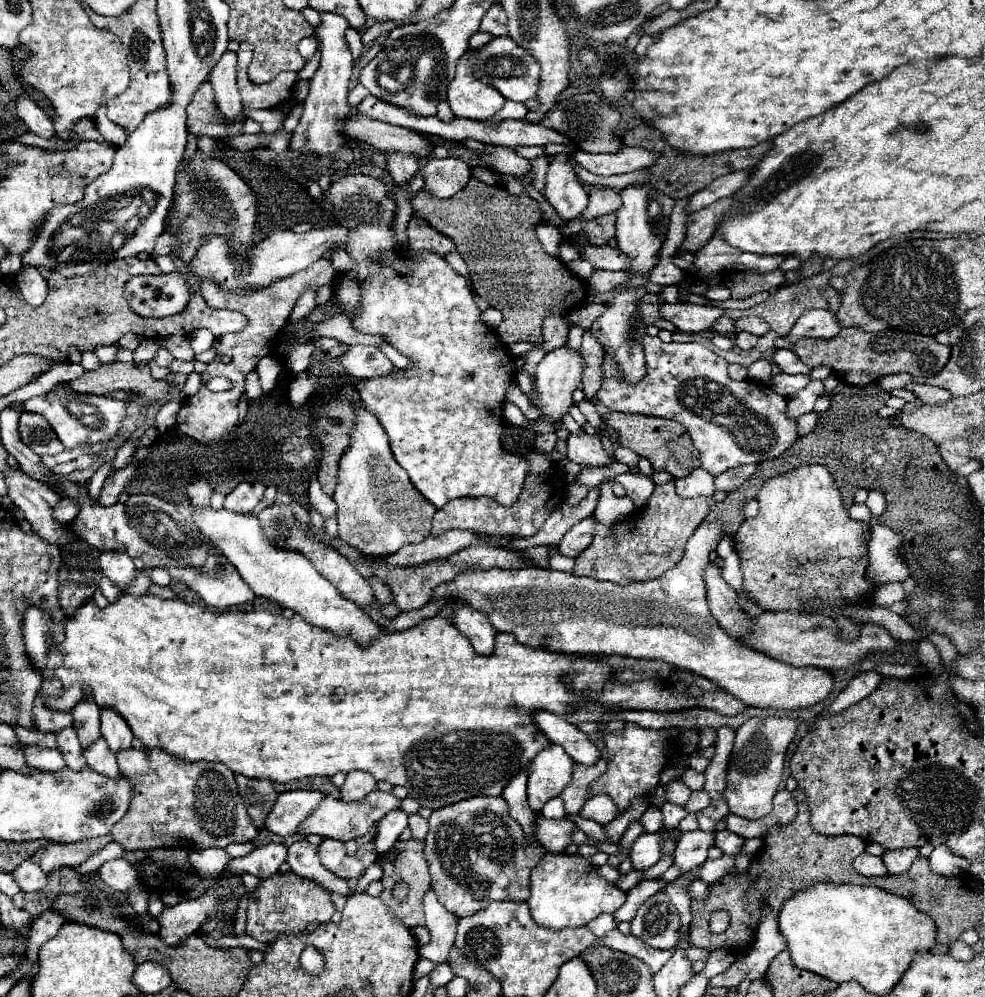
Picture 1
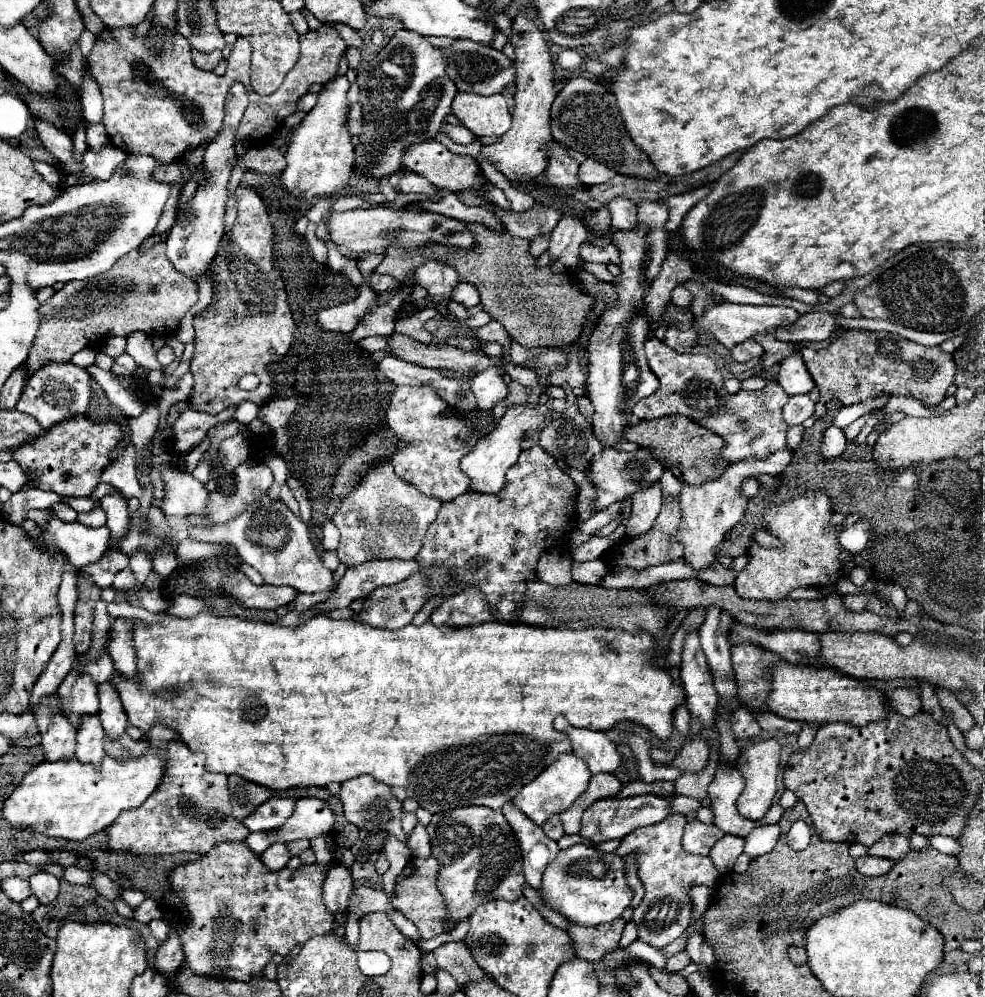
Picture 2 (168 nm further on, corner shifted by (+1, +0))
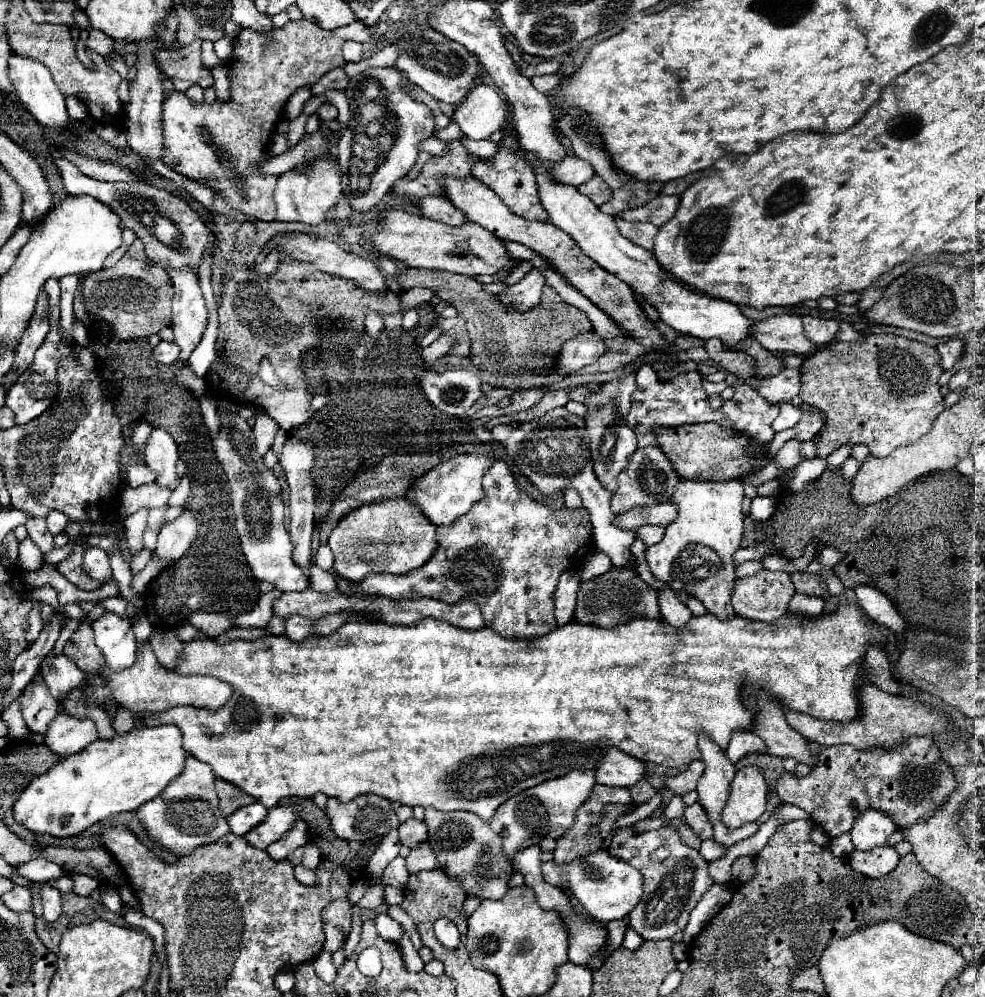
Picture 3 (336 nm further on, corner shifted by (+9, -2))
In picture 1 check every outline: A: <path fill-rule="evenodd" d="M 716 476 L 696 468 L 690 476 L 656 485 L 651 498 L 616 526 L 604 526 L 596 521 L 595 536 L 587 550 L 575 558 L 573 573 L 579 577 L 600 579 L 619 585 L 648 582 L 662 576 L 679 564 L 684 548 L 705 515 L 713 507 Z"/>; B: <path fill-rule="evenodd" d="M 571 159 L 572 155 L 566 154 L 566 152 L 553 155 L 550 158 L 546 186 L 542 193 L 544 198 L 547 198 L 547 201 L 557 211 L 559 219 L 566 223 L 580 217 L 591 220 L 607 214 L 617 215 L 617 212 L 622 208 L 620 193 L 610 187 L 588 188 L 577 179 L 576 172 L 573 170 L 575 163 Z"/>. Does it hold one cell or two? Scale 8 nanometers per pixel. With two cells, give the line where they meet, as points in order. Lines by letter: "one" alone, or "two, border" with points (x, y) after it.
A: two, border (674, 480), (675, 490), (682, 497), (710, 498)
B: two, border (589, 188), (587, 193), (588, 201), (581, 213), (582, 216)

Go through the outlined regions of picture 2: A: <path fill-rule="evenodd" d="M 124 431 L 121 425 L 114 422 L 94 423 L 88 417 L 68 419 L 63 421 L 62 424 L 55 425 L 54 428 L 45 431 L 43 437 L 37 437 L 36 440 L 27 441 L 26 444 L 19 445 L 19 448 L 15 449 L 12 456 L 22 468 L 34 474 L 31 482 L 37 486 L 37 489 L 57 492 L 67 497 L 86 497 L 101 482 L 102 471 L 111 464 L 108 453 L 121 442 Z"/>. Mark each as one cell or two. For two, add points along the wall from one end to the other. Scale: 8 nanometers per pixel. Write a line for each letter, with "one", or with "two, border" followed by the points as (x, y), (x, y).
A: one

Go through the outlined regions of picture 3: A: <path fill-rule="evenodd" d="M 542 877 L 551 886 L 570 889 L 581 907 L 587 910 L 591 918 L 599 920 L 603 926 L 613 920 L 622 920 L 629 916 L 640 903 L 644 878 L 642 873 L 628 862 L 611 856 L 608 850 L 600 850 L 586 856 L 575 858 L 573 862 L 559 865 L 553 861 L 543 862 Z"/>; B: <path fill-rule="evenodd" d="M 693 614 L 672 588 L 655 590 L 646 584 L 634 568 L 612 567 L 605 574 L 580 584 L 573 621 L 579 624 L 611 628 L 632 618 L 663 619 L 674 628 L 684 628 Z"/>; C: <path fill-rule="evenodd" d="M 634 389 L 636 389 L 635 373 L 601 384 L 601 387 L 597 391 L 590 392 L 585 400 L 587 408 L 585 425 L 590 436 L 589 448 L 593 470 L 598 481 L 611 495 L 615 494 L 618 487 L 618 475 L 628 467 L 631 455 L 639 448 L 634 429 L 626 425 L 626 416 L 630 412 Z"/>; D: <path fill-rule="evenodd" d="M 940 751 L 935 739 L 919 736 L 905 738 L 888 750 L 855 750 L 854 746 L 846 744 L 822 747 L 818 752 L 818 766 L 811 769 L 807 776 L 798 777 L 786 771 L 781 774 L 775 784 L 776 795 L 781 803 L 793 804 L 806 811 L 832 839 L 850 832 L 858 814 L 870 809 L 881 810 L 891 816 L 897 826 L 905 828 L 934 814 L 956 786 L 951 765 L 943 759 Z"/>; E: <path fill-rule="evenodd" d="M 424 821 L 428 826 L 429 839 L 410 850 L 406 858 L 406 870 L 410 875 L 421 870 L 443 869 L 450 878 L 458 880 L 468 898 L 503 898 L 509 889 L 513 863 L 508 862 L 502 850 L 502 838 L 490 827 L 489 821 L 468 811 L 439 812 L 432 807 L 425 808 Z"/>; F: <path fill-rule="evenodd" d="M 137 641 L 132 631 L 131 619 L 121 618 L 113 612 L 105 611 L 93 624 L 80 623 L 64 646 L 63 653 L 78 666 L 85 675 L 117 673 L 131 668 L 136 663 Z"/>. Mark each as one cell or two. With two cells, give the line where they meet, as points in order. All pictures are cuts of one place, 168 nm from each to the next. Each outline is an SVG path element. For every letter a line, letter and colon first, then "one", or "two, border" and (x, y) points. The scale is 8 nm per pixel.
A: one
B: two, border (658, 590), (657, 604), (662, 618)
C: one
D: one
E: two, border (427, 842), (428, 847), (442, 868)
F: two, border (91, 625), (94, 643), (100, 650), (105, 664), (97, 673)

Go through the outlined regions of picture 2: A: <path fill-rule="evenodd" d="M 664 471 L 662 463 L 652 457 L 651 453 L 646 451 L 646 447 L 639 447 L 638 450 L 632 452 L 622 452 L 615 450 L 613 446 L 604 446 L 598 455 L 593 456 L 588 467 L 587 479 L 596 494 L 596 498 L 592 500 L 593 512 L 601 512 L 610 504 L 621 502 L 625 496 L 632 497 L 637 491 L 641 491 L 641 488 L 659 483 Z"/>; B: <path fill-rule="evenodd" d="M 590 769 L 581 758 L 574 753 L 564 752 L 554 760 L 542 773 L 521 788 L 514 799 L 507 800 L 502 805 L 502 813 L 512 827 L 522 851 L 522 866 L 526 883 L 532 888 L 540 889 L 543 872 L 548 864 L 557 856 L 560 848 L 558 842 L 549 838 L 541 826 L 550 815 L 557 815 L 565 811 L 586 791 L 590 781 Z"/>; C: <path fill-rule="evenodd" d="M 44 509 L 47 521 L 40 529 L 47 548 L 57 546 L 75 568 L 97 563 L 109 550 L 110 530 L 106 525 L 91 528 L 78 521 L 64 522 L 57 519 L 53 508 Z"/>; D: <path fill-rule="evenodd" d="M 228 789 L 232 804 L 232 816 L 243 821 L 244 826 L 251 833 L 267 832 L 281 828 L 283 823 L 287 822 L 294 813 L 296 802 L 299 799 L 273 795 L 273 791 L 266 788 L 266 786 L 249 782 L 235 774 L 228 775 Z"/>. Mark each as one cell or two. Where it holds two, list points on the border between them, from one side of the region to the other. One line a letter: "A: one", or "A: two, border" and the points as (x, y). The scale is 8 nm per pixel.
A: one
B: two, border (513, 799), (513, 803), (527, 817), (540, 826)
C: one
D: two, border (273, 795), (257, 808), (242, 820)

